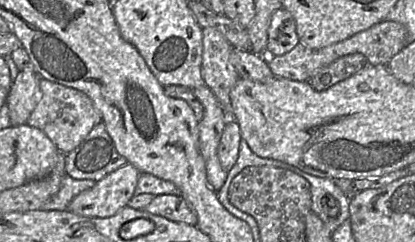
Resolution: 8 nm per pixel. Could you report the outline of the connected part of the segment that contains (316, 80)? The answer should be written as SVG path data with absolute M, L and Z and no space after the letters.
M361 53L342 56L318 70L308 81L316 91L323 91L349 78L368 64Z

